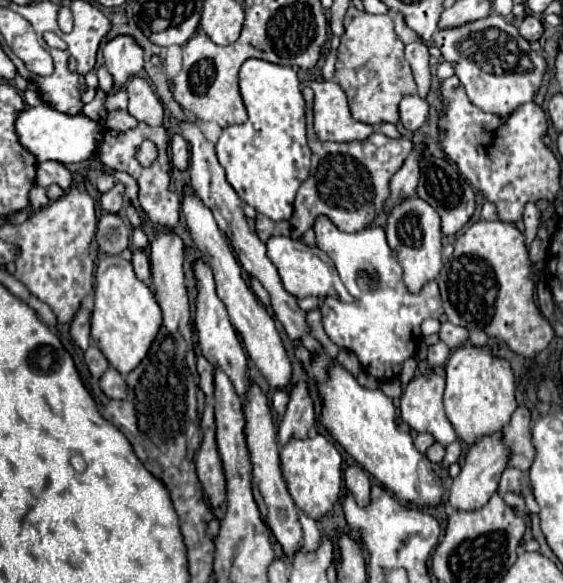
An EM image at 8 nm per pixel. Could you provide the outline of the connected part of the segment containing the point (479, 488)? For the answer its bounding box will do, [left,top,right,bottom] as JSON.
[448,435,508,511]

